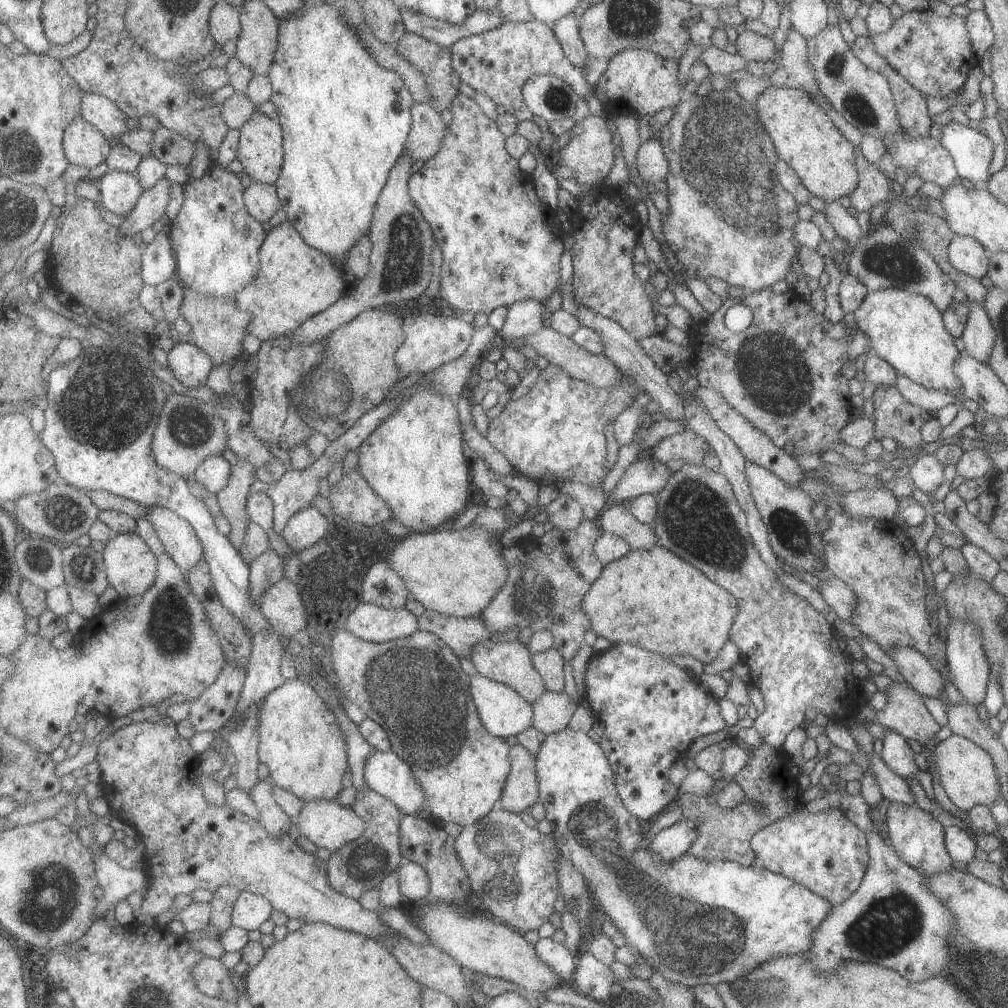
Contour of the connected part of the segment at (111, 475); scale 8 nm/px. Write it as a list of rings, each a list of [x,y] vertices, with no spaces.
[[[113,346],[84,348],[77,359],[62,363],[50,376],[50,400],[47,402],[50,408],[42,435],[48,448],[56,455],[62,479],[87,492],[97,490],[109,496],[124,496],[144,506],[163,506],[189,520],[205,544],[205,554],[211,562],[211,573],[224,604],[245,622],[253,635],[261,632],[275,633],[277,629],[253,599],[251,564],[236,548],[233,540],[221,531],[209,504],[193,493],[189,478],[162,466],[156,460],[152,444],[160,424],[160,412],[164,410],[169,396],[164,390],[164,381],[154,374],[150,363],[146,360],[135,362],[132,357],[129,352]]]

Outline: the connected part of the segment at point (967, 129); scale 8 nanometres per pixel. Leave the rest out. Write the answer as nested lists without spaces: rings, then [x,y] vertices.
[[[955,120],[944,125],[942,132],[940,142],[953,156],[959,177],[970,180],[976,185],[976,188],[987,188],[990,177],[993,175],[990,174],[990,166],[992,166],[992,159],[996,156],[992,140],[984,133],[978,132],[974,125],[962,124]]]

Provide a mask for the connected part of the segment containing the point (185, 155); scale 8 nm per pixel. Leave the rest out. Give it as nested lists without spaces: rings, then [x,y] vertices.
[[[159,125],[153,154],[167,165],[188,168],[196,156],[195,142],[174,129]]]

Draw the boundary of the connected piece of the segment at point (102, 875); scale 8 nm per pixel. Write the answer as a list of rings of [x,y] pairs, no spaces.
[[[107,852],[95,856],[97,862],[97,877],[105,896],[99,901],[97,908],[98,919],[104,919],[106,912],[123,899],[132,896],[134,892],[146,893],[152,888],[152,880],[148,879],[146,872],[141,868],[124,868]]]

